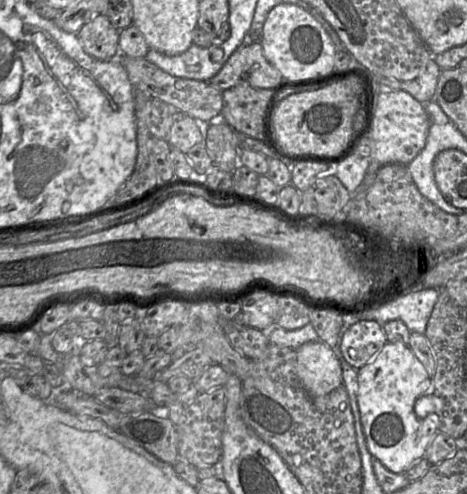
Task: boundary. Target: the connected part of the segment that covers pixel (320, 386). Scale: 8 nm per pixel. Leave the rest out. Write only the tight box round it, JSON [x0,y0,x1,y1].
[297,340,343,396]

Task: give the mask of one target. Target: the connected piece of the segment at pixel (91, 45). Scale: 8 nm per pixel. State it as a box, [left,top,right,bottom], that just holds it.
[77,13,120,61]

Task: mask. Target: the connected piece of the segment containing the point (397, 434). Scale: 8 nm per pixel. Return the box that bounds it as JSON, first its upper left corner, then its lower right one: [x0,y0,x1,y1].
[358,342,439,474]

